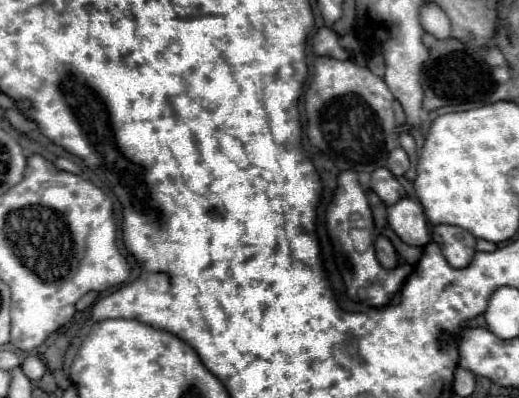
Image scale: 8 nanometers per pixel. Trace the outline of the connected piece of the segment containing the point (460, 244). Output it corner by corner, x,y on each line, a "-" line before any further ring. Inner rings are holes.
435,225
433,241
441,247
447,263
455,269
467,267
475,255
477,239
469,231
455,225

